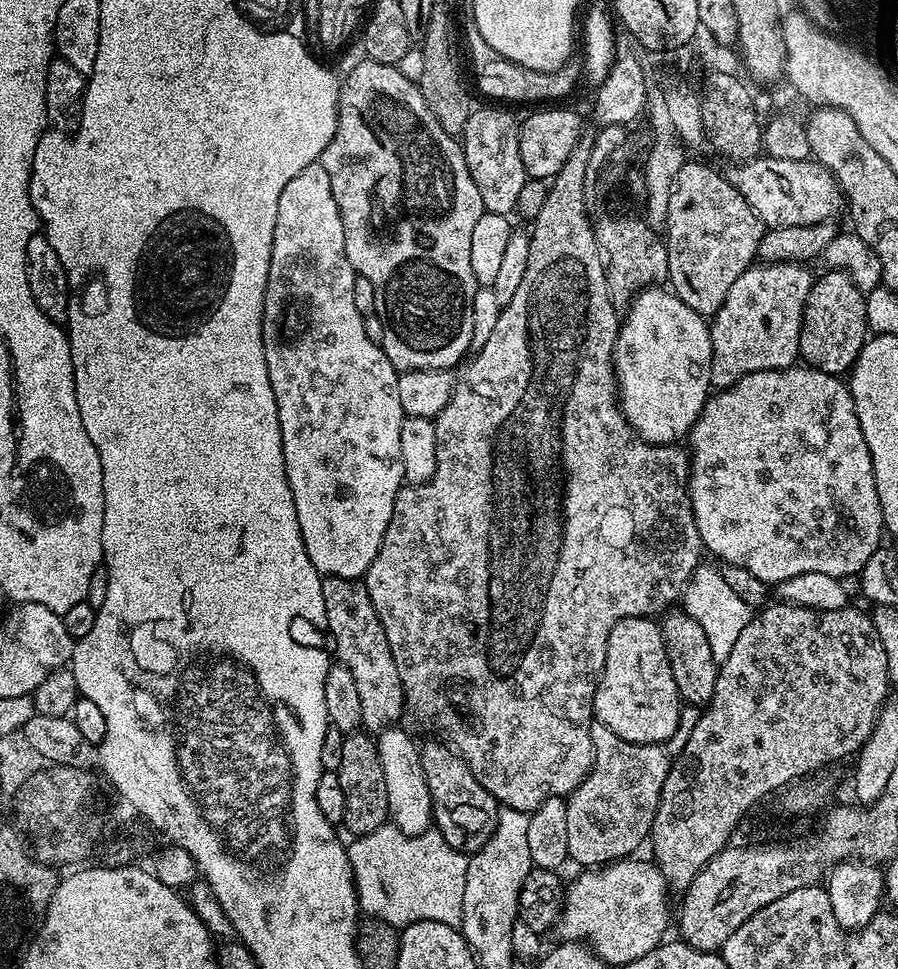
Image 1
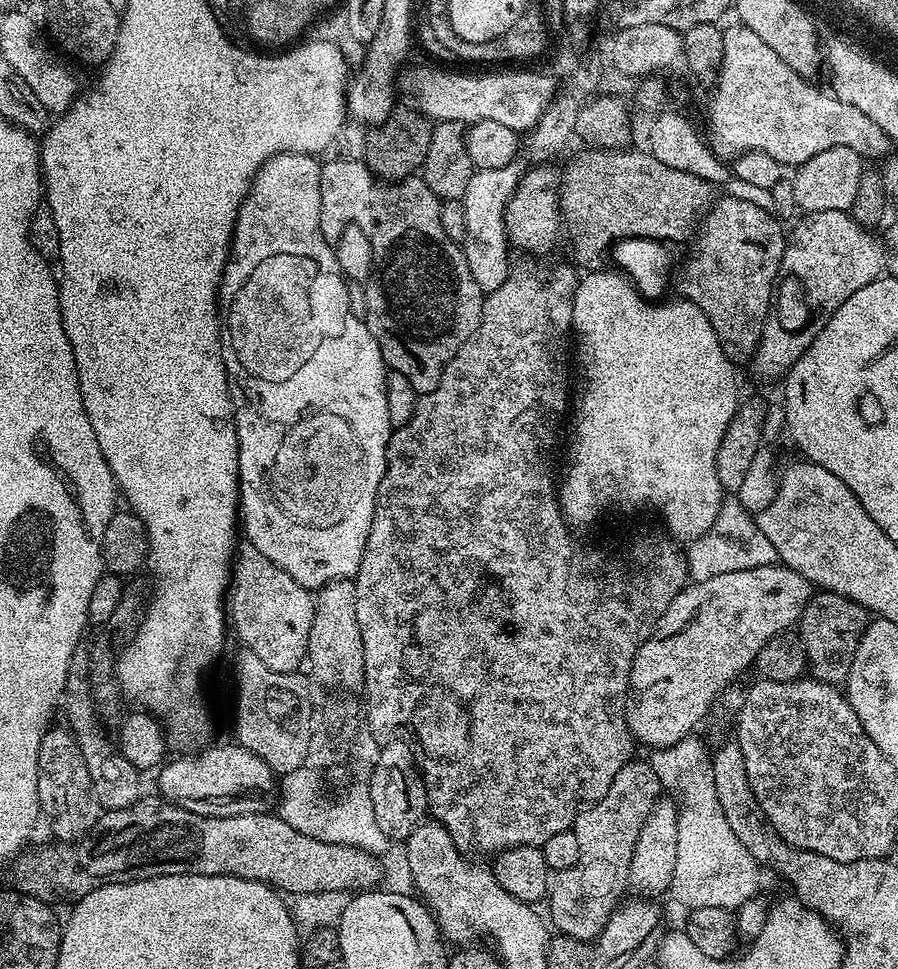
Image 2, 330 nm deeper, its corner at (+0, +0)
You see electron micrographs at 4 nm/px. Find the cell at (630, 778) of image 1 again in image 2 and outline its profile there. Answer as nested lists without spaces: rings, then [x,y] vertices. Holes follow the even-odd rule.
[[[633,758],[618,770],[604,797],[577,814],[574,831],[578,838],[578,862],[558,873],[554,891],[546,900],[552,915],[551,927],[559,935],[592,942],[602,934],[607,920],[621,903],[623,892],[629,891],[630,862],[638,834],[661,796],[662,785],[651,763]]]

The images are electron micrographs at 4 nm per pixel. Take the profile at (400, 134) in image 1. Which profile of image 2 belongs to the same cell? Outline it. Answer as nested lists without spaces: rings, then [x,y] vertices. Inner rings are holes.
[[[363,159],[356,160],[324,160],[320,166],[321,170],[321,198],[322,210],[320,211],[320,229],[322,230],[322,238],[326,238],[326,242],[335,246],[338,238],[342,238],[342,230],[346,230],[346,226],[351,224],[358,225],[362,230],[366,230],[366,238],[370,238],[370,246],[374,246],[374,266],[372,267],[372,278],[365,287],[366,296],[366,316],[364,323],[368,325],[370,334],[374,338],[374,342],[378,342],[378,350],[382,350],[382,358],[385,365],[391,371],[403,374],[410,381],[410,386],[414,386],[417,394],[433,392],[438,386],[438,382],[442,378],[442,370],[446,370],[446,366],[450,362],[450,358],[454,358],[454,354],[462,347],[465,342],[478,330],[478,322],[482,314],[482,306],[484,305],[484,297],[486,293],[481,290],[474,282],[474,277],[470,274],[470,267],[466,262],[466,254],[461,245],[455,244],[450,238],[446,238],[446,230],[442,230],[442,218],[440,217],[440,205],[442,203],[440,197],[424,184],[423,179],[409,178],[407,180],[398,180],[395,182],[385,182],[379,176],[373,174],[368,169]]]

